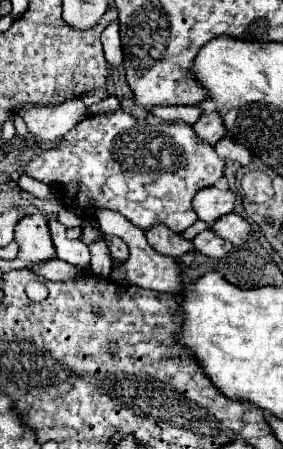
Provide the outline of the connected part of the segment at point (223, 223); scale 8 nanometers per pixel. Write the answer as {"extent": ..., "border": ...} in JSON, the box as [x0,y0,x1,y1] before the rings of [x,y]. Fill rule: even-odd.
{"extent":[212,214,250,246],"border":[[[226,214],[222,218],[218,218],[214,224],[212,224],[212,230],[222,236],[224,240],[232,242],[234,246],[242,246],[246,244],[248,240],[248,234],[250,234],[250,224],[240,216],[240,214]]]}

